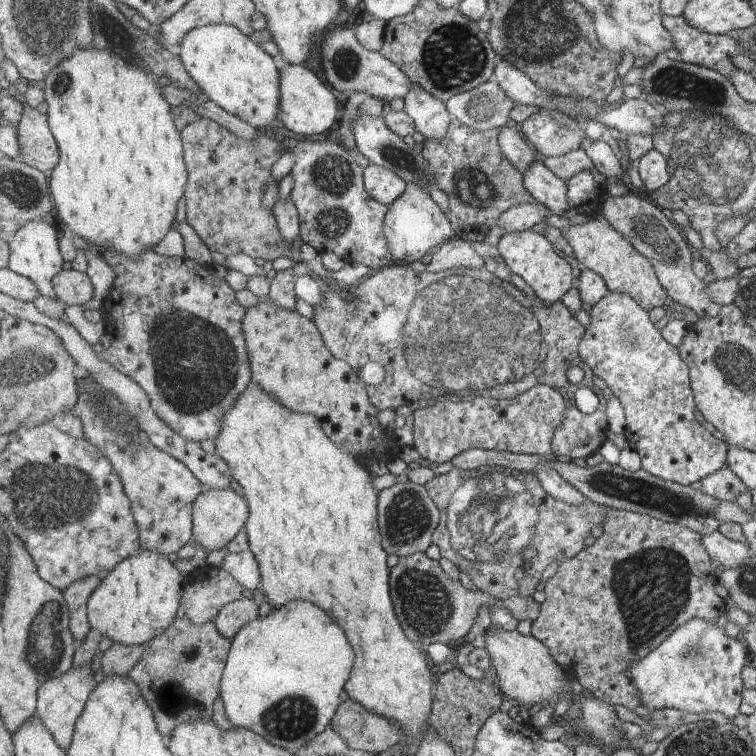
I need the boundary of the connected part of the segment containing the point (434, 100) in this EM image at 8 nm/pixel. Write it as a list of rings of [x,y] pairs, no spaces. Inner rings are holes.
[[[413,84],[405,98],[405,109],[415,121],[416,130],[427,139],[441,140],[448,134],[453,116],[447,102],[421,85]]]

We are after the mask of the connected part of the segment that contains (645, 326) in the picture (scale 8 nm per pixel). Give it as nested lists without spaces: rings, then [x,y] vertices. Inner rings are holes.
[[[609,292],[592,307],[590,315],[580,355],[623,402],[627,410],[625,438],[639,451],[642,468],[664,481],[697,486],[705,476],[725,466],[728,445],[713,438],[695,420],[688,365],[651,322],[649,311],[632,296]]]

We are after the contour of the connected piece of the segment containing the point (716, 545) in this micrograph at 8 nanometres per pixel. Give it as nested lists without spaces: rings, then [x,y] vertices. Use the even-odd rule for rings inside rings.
[[[718,530],[706,534],[701,540],[705,550],[713,557],[715,563],[723,569],[739,567],[745,559],[750,557],[751,551],[744,544],[729,540]]]

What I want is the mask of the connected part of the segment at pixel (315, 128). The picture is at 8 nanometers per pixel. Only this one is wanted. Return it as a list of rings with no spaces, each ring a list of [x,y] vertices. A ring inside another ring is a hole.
[[[282,64],[280,66],[281,100],[278,119],[294,133],[309,136],[309,134],[326,134],[327,130],[339,118],[339,102],[337,92],[327,81],[321,80],[313,70],[304,64]]]

